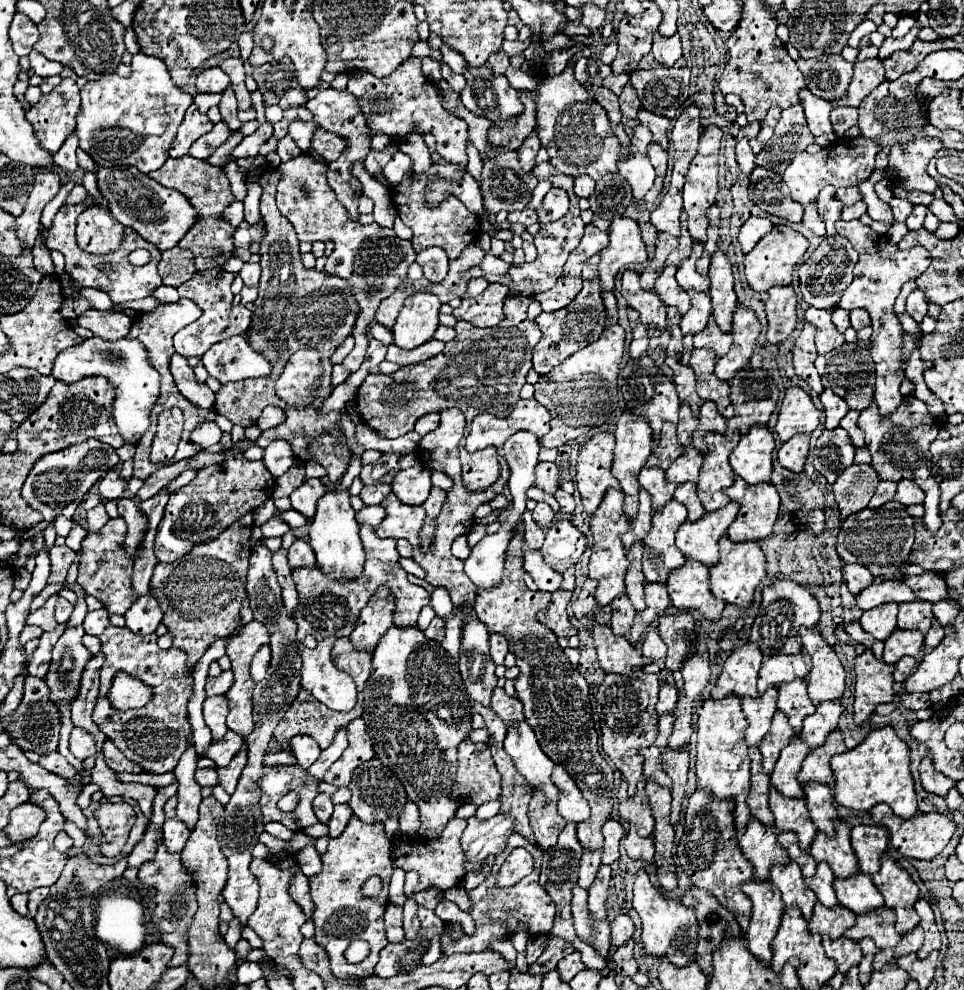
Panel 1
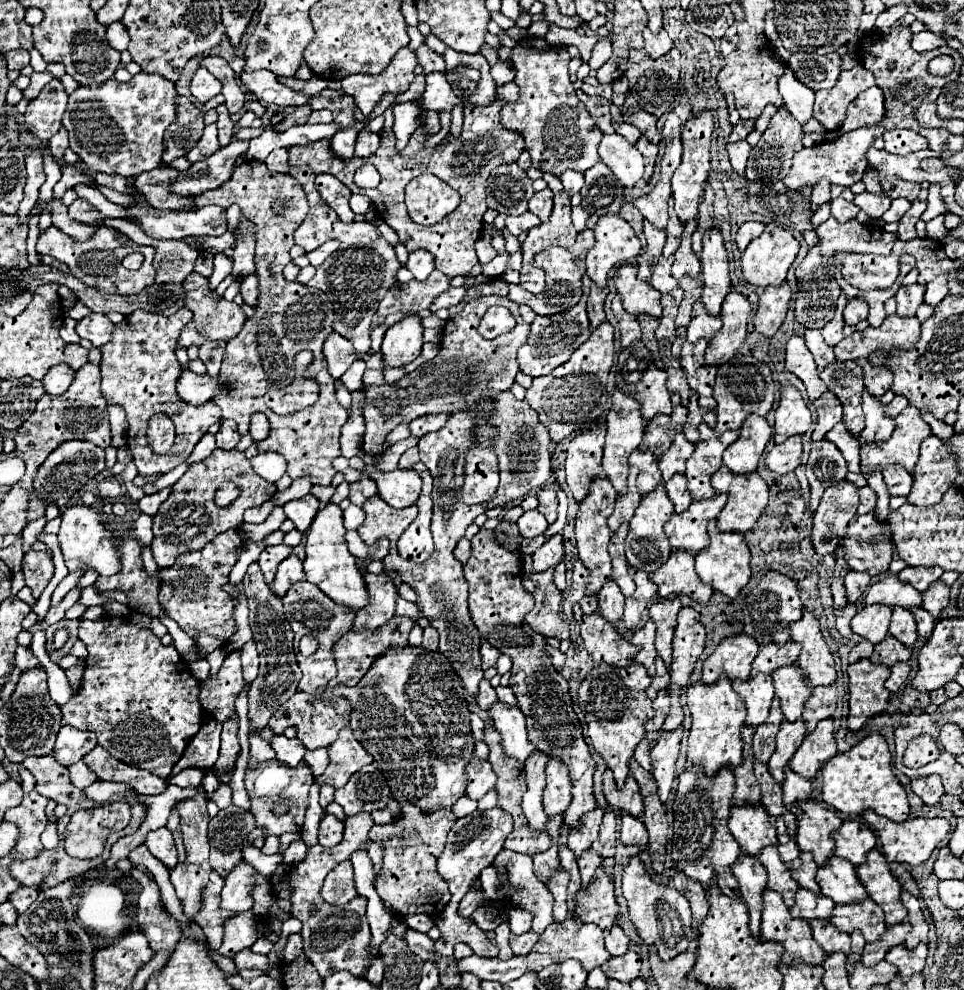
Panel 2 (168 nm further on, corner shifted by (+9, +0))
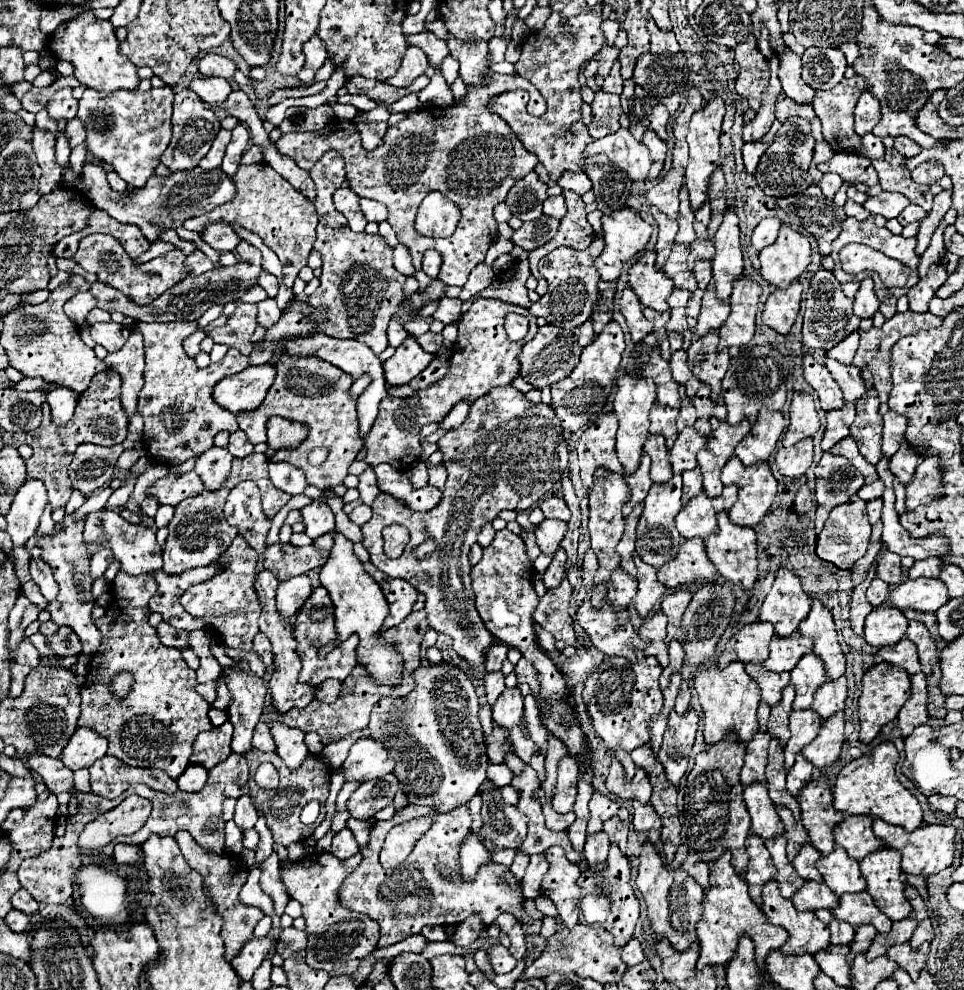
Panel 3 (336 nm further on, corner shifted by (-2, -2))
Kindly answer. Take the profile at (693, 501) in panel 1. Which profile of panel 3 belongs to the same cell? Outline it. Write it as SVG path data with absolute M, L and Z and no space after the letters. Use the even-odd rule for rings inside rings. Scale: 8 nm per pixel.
M695 467L691 471L683 473L683 505L687 505L689 499L693 499L697 493L703 491L703 477L701 477L701 469Z

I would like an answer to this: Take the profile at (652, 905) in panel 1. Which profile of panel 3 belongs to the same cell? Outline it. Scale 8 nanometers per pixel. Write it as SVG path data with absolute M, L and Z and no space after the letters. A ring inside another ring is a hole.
M645 843L641 849L637 887L647 903L647 917L657 935L667 937L673 949L677 951L685 951L691 943L697 941L695 925L697 925L697 917L701 917L703 889L683 869L667 869L653 843Z

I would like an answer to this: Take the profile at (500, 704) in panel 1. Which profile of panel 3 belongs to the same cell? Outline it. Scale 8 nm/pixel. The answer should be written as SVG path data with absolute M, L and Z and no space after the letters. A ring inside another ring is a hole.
M495 671L495 673L485 673L483 681L485 681L485 691L487 691L487 701L493 705L497 701L497 697L503 693L505 689L505 681L503 681L503 673Z

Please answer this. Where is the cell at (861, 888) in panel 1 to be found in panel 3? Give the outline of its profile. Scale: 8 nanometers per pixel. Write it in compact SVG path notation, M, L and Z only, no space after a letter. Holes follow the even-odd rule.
M835 845L829 855L817 859L817 871L823 875L823 881L835 895L857 893L865 889L865 879L859 871L859 863L851 859L839 845Z

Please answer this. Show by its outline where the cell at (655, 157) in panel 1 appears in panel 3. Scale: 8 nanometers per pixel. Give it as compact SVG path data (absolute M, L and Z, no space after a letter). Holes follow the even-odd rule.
M651 129L645 131L645 135L643 135L641 141L643 141L643 143L649 147L649 151L651 151L651 161L653 161L653 165L651 165L649 179L655 179L655 177L659 175L659 171L663 169L663 161L665 161L665 153L667 153L665 141L661 141Z

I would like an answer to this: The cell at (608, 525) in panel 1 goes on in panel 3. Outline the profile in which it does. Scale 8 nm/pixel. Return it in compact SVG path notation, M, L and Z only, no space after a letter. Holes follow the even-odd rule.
M599 467L595 471L595 485L589 491L589 533L591 533L591 549L595 551L597 559L599 559L599 569L595 573L595 583L603 583L609 581L611 571L615 571L619 567L619 555L615 551L621 535L623 535L623 505L629 501L631 493L629 493L629 485L625 481L625 477L621 473L613 473L609 469Z

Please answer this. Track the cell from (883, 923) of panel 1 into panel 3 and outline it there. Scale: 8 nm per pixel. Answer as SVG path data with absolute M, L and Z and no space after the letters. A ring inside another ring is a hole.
M867 891L861 893L845 893L839 897L839 905L831 909L835 919L847 921L853 927L873 925L879 933L887 933L891 929L891 919L877 909L873 897Z

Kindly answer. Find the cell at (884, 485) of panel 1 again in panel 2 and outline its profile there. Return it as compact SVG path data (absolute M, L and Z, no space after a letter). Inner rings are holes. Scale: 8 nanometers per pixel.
M864 485L864 487L860 487L858 495L860 495L858 515L864 515L864 513L872 513L872 511L874 511L874 507L876 507L876 493L874 493L874 491L872 491L868 485Z

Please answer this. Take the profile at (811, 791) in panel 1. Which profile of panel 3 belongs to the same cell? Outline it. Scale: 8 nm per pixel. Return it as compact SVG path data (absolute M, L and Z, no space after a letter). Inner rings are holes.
M799 753L797 759L795 759L795 765L787 773L787 789L789 789L789 793L797 795L801 791L801 787L807 781L811 781L811 773L813 773L813 765Z

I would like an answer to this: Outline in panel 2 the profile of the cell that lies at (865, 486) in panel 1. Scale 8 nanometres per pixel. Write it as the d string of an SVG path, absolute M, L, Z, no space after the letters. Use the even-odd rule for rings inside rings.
M848 481L832 483L814 513L814 529L812 529L812 543L814 549L822 555L834 553L840 539L846 535L848 521L856 515L858 507L858 487Z

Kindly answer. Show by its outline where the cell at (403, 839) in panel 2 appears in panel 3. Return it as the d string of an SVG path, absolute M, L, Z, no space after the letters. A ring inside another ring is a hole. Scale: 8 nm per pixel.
M407 805L387 821L377 821L371 827L369 843L361 847L363 861L359 867L343 881L339 891L339 901L343 907L359 911L369 915L373 921L381 927L381 939L377 943L377 949L389 947L397 941L403 941L409 935L421 933L425 925L459 925L471 915L481 915L481 923L487 927L491 925L501 913L511 913L519 919L525 933L525 945L527 945L527 967L541 957L545 951L547 939L539 935L541 921L531 919L523 911L523 891L521 891L521 879L517 879L509 867L489 861L477 871L477 877L473 881L465 881L461 875L459 865L459 847L463 845L465 837L471 831L471 815L467 805L459 805L451 809L449 813L437 813L433 807L421 807L421 805ZM429 815L433 819L431 829L419 839L415 849L411 851L411 857L397 869L385 871L379 863L379 851L385 841L387 831L393 825L405 823L415 817ZM443 873L453 873L451 879L447 879Z

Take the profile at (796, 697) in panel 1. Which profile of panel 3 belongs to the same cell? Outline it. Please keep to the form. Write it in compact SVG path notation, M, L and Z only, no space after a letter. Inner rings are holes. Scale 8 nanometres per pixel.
M815 653L803 655L797 667L791 671L791 683L797 689L793 709L809 709L813 693L825 681L827 681L827 671L823 667L823 661Z

